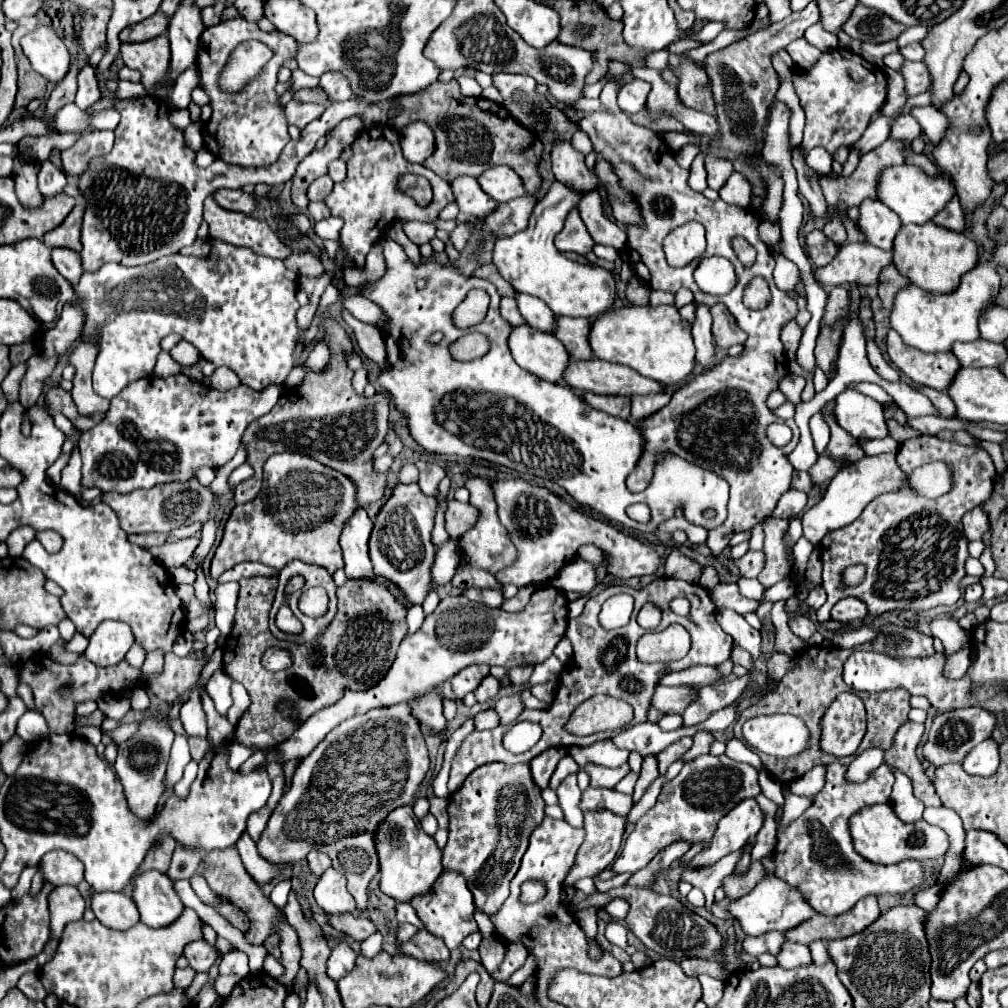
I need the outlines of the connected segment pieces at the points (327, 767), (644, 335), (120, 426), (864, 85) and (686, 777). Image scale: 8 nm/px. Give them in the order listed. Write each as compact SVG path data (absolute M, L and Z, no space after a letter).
M408 704L378 708L364 716L344 720L344 724L334 728L296 768L292 786L276 806L272 818L268 820L268 826L256 842L256 848L262 858L274 864L284 864L288 858L306 858L310 850L328 854L332 868L346 876L348 890L356 898L356 904L360 904L360 908L366 908L366 888L380 870L374 844L376 830L392 810L414 802L414 796L426 772L428 750L424 744L424 734Z
M622 306L604 312L592 326L590 344L596 358L630 366L662 384L682 384L694 370L696 348L692 342L692 326L678 314L676 306Z
M182 374L170 378L148 376L144 380L136 380L110 402L106 418L98 426L82 434L78 444L82 456L82 486L96 486L102 492L126 494L136 488L152 488L164 482L190 480L194 478L194 470L200 466L224 466L236 454L240 438L248 424L260 418L264 412L270 412L280 392L280 384L270 384L262 392L248 386L238 386L234 390L220 392L202 382L194 382Z
M834 48L824 52L816 66L810 70L796 68L792 82L800 98L800 106L806 112L802 140L806 152L816 146L828 148L830 154L840 146L852 148L868 128L874 112L880 110L888 90L888 78L884 70L846 48Z
M698 756L696 760L682 766L680 774L666 782L656 804L638 820L634 830L628 834L618 858L612 864L612 872L636 872L644 868L662 848L676 840L686 840L690 844L702 842L710 844L718 820L728 814L740 800L758 796L758 770L748 764L734 762L728 756Z

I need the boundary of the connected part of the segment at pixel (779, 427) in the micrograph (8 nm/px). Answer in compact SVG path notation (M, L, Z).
M776 422L768 426L768 438L776 444L776 446L786 446L792 438L792 430L784 424L784 422Z

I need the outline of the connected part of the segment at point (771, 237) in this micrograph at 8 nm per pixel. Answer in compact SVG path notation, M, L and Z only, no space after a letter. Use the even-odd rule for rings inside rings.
M762 220L760 226L758 226L758 238L762 242L766 242L768 246L774 246L778 242L778 238L780 238L780 226Z

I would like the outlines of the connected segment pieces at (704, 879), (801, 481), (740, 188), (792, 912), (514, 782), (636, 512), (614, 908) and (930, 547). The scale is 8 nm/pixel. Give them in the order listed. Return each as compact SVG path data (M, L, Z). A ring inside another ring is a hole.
M750 838L744 848L736 850L736 852L730 852L728 856L724 856L722 860L718 860L714 866L704 868L704 870L686 870L682 874L682 880L690 882L690 884L696 884L696 888L700 888L704 892L704 896L706 896L706 908L710 910L710 906L714 902L714 892L716 892L718 884L722 884L722 880L734 872L740 856L748 848L752 848L754 844L756 844L756 838Z
M794 472L792 488L802 490L802 492L810 492L812 490L812 478L810 478L810 474L808 472Z
M734 172L728 178L728 182L724 184L724 188L720 190L720 198L724 202L730 202L730 204L736 204L736 206L748 208L750 206L750 200L752 200L752 186L750 186L750 182L746 180L744 174Z
M766 874L760 884L756 884L756 888L742 896L740 900L734 900L730 906L728 906L730 914L742 924L742 930L748 934L748 936L762 936L766 932L772 932L772 930L778 930L778 932L788 932L796 926L800 926L802 922L810 920L812 916L816 916L818 912L806 902L806 898L800 894L800 890L788 886L784 880L780 880L778 876L774 874Z
M490 762L482 768L476 768L462 788L450 796L448 800L448 816L450 816L450 836L448 844L444 848L444 868L452 872L460 872L470 892L474 894L474 902L478 910L482 910L486 916L494 916L504 900L510 894L510 880L516 876L520 868L520 860L528 848L528 838L532 830L542 822L544 818L544 800L540 796L540 788L534 784L530 774L530 764L502 764L502 762Z
M632 504L632 508L628 508L628 516L632 516L634 520L640 520L640 522L648 522L648 506L646 504Z
M614 898L610 904L604 906L604 912L612 918L612 920L624 920L626 912L628 912L628 902L624 898Z
M928 434L906 440L898 450L898 464L904 472L912 472L912 468L932 460L948 460L948 464L960 468L956 488L948 496L942 496L940 500L912 498L910 492L878 496L852 524L830 532L822 540L822 586L828 600L816 610L818 622L830 620L832 606L848 596L862 600L874 616L890 610L930 610L940 604L956 604L960 598L960 580L966 576L964 564L968 560L968 540L964 540L962 534L962 516L990 498L996 470L986 450L960 446ZM848 564L866 564L868 572L860 586L842 590L840 572Z

